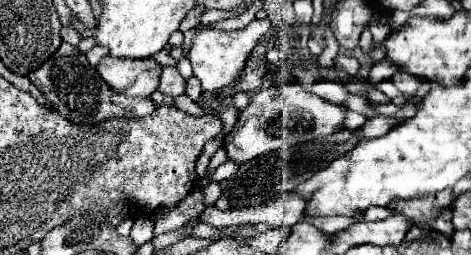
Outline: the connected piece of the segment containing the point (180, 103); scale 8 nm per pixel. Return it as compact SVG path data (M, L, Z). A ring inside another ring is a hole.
M186 94L176 96L173 100L175 107L189 115L200 116L204 115L204 111L206 111L197 102L192 101Z

